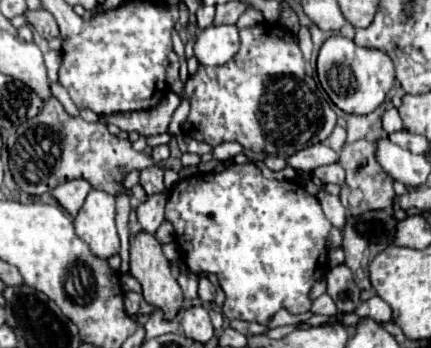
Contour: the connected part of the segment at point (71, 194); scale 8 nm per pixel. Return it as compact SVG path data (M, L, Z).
M70 180L52 190L52 196L60 202L60 206L74 218L82 208L86 194L90 192L90 184L86 180Z

